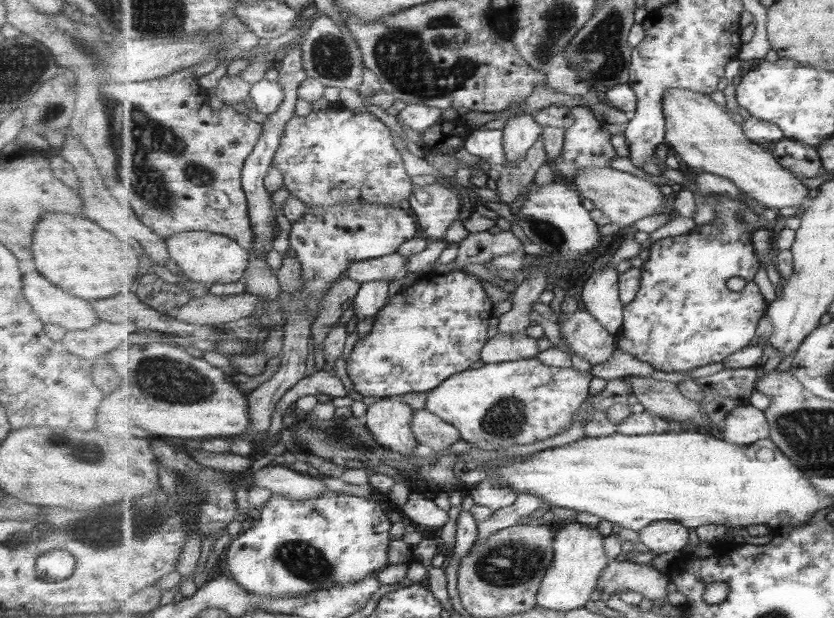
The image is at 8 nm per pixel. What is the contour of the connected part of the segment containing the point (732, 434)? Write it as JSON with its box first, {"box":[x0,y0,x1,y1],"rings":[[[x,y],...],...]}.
{"box":[720,403,771,446],"rings":[[[748,403],[734,408],[720,426],[723,438],[733,444],[749,446],[771,436],[765,411]]]}

